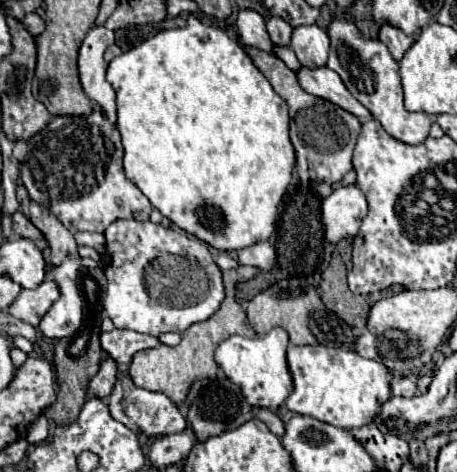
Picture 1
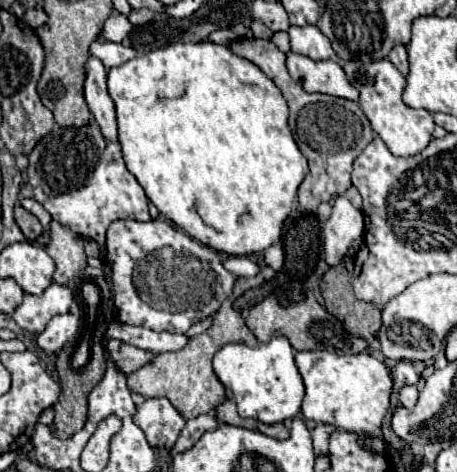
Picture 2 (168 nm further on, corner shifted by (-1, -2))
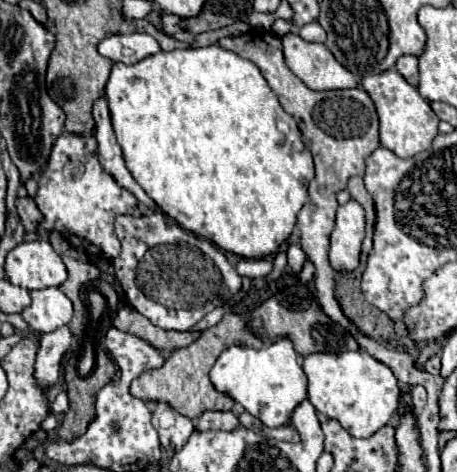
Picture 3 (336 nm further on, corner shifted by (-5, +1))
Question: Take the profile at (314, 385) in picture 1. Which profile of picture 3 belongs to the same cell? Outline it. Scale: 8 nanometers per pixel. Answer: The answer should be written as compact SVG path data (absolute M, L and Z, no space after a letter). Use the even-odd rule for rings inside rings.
M347 351L339 355L313 353L305 357L303 371L309 379L309 401L313 407L341 423L353 437L371 437L385 427L399 405L399 385L393 371L367 351Z

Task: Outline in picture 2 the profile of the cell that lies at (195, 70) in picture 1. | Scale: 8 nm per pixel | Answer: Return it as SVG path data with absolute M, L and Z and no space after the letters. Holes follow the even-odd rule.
M211 40L203 42L177 42L169 44L165 48L157 48L151 52L145 52L141 56L135 56L133 60L113 66L107 72L107 88L109 94L115 102L115 112L117 112L117 124L119 124L119 142L123 146L123 158L127 170L137 178L137 182L143 186L147 198L157 206L157 210L169 218L175 226L183 228L189 236L197 238L199 242L215 248L217 252L233 254L233 256L249 256L263 252L269 248L273 242L281 238L281 228L285 218L289 216L295 198L297 198L297 188L303 182L307 174L307 160L299 152L293 134L287 126L287 102L281 94L281 90L275 86L275 82L263 74L259 66L255 66L251 60L239 58L233 54L227 46L215 44Z

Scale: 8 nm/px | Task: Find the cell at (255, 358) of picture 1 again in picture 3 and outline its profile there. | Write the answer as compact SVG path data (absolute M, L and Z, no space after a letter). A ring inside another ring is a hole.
M285 337L261 349L237 345L225 349L211 369L211 383L219 393L241 403L247 413L261 419L267 427L287 425L293 409L307 397L307 377L299 365L293 343Z

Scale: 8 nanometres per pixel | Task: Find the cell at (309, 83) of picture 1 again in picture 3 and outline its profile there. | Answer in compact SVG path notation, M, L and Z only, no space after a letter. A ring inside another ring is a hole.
M297 33L281 37L287 67L313 91L357 87L355 77L337 63L323 43L309 43Z

